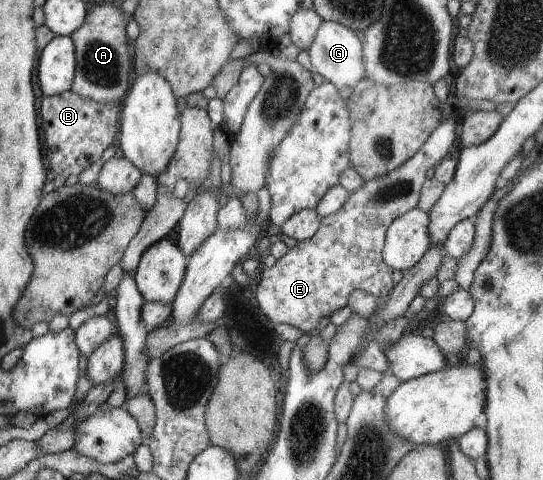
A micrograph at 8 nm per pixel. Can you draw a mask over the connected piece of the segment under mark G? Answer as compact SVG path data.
M328 21L319 24L313 41L306 49L312 70L319 73L327 82L334 83L337 88L352 87L365 77L361 50L360 39L355 36L352 29Z

